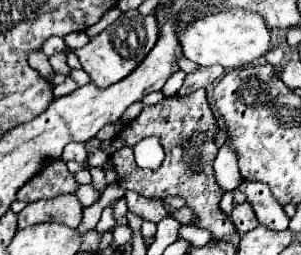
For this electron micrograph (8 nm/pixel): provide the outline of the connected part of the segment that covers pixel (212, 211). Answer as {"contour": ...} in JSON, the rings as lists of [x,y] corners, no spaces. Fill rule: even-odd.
{"contour":[[[197,90],[187,96],[169,96],[155,106],[145,106],[143,112],[133,122],[125,124],[117,134],[117,138],[125,142],[125,146],[111,156],[119,176],[117,184],[123,190],[133,190],[145,198],[155,198],[155,200],[179,196],[185,200],[187,208],[191,208],[197,216],[193,226],[209,230],[215,238],[233,236],[237,234],[237,228],[231,222],[231,218],[219,208],[223,188],[217,184],[213,172],[213,160],[219,150],[217,134],[219,126],[209,108],[205,90]],[[147,136],[157,136],[165,150],[165,160],[159,170],[139,168],[133,158],[133,146]]]}

